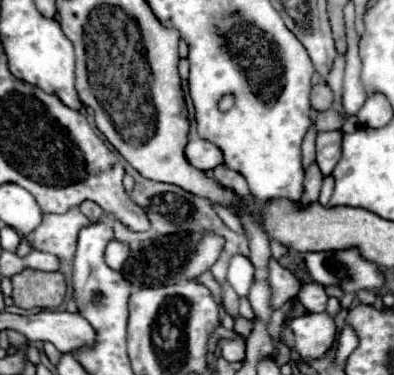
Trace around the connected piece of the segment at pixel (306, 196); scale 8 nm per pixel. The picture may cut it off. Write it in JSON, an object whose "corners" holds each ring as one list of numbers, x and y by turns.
{"corners":[[314,163,308,171,306,171,306,179,304,179,304,193,302,193,302,199,296,203,298,207,308,207,310,203,318,201,318,193,320,193,320,187,322,187,322,175,320,175,320,169,318,165]]}

